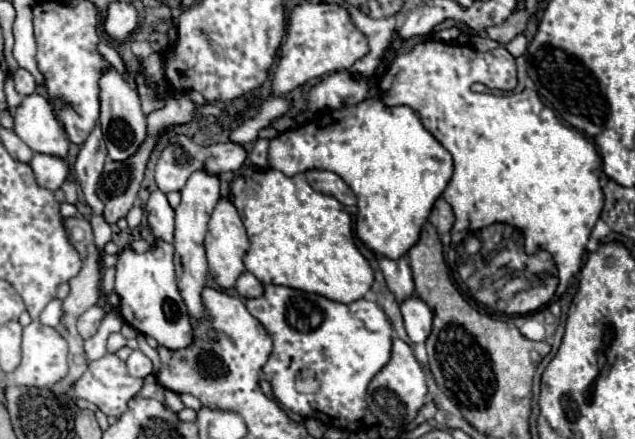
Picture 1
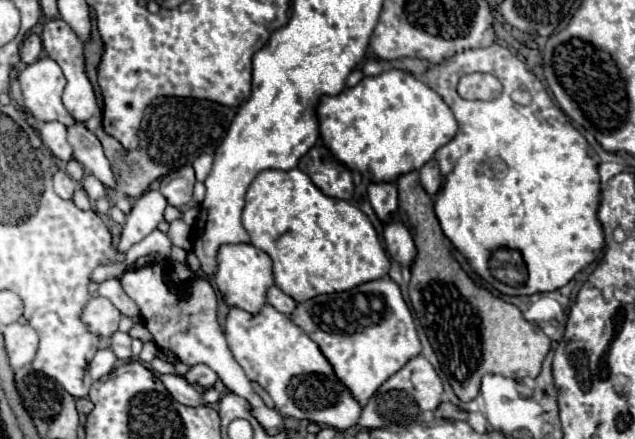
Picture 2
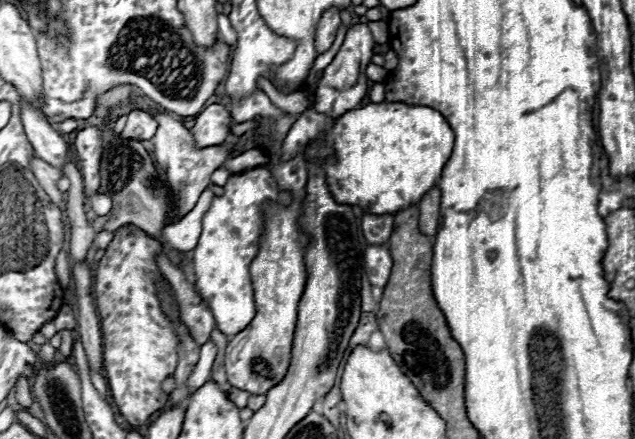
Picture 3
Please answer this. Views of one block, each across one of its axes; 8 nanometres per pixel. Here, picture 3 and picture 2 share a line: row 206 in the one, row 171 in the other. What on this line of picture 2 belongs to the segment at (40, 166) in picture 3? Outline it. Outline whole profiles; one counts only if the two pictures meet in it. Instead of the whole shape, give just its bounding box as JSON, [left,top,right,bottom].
[54,170,80,200]

